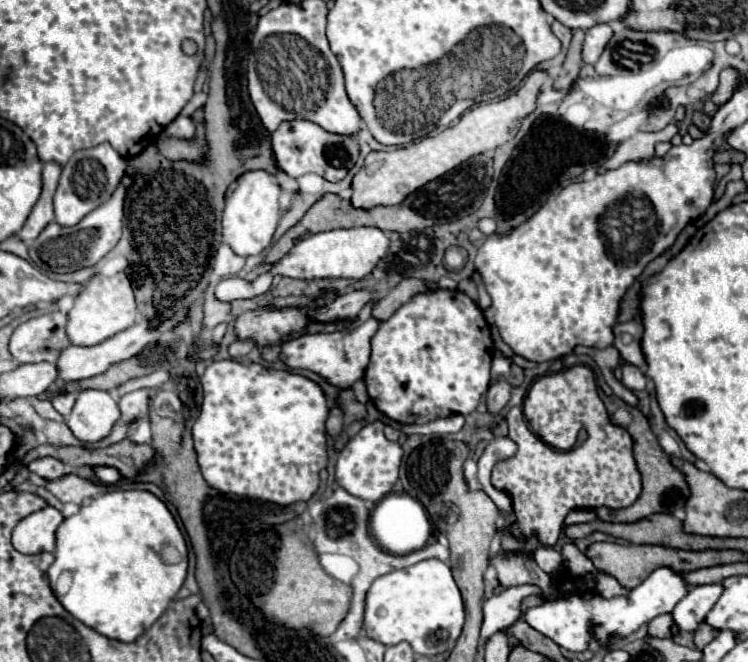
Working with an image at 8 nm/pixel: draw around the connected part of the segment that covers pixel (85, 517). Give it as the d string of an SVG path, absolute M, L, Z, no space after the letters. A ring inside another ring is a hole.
M112 490L100 498L92 498L88 506L82 506L78 514L66 518L56 530L54 562L48 568L50 586L56 588L56 580L64 570L72 570L72 584L66 594L58 594L62 606L80 622L94 628L96 632L120 640L134 642L144 630L148 630L168 608L170 600L178 594L184 584L188 568L186 540L162 500L148 490ZM174 546L182 560L176 564L164 562L162 550Z

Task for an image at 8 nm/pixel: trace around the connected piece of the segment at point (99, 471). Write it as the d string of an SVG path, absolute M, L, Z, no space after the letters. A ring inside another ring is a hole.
M98 466L98 468L94 468L96 470L96 476L98 476L98 480L100 482L104 482L104 484L116 484L122 476L120 476L120 472L118 470L114 470L114 468L106 468L106 466Z

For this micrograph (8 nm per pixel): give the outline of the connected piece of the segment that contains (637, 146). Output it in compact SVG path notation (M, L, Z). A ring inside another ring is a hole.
M670 124L662 132L638 132L632 138L620 142L614 156L602 168L598 168L598 172L618 168L618 166L622 166L624 162L630 162L630 160L648 160L648 158L652 158L654 156L654 144L660 142L660 138L670 138L670 134L674 136L674 128L676 126Z

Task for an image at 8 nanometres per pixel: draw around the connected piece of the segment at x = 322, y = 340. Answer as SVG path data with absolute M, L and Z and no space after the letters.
M370 318L352 332L340 330L332 334L302 334L282 344L280 360L286 362L290 368L308 368L328 378L332 384L346 388L364 376L364 368L368 366L368 356L370 356L370 338L374 336L376 330L378 330L378 320Z

